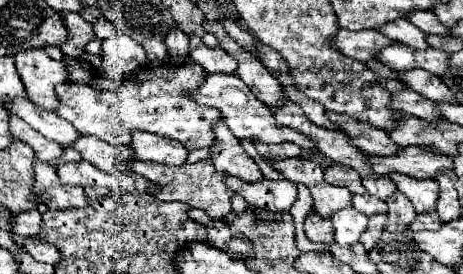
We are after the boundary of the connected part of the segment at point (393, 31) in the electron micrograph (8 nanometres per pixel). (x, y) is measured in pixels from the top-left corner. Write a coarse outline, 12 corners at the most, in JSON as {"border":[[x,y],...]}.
{"border":[[407,19],[383,25],[389,39],[413,49],[429,49],[425,33]]}

